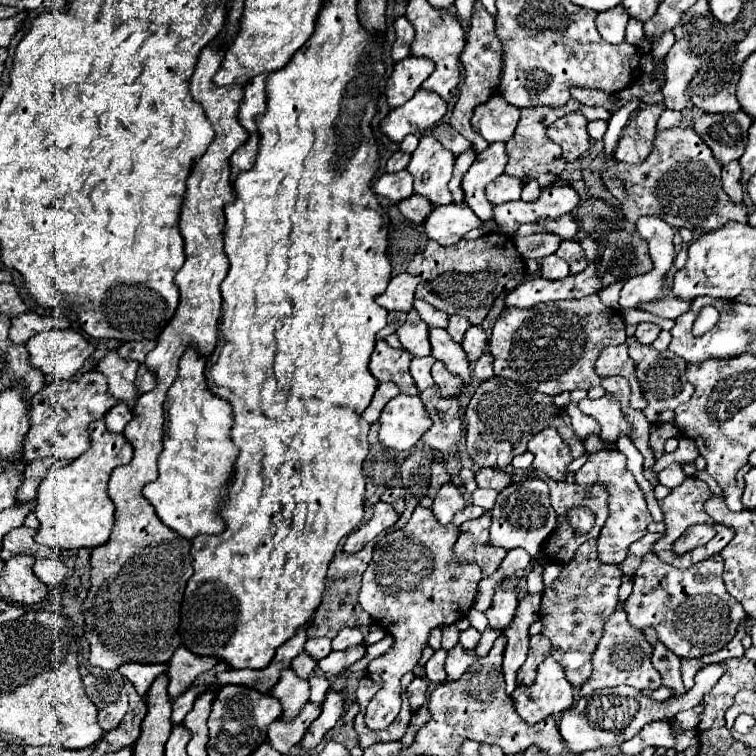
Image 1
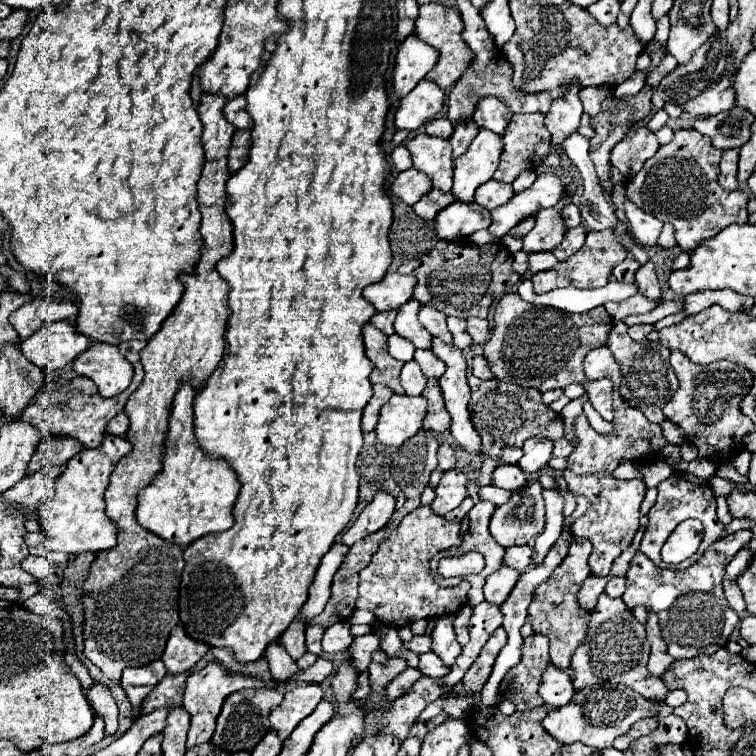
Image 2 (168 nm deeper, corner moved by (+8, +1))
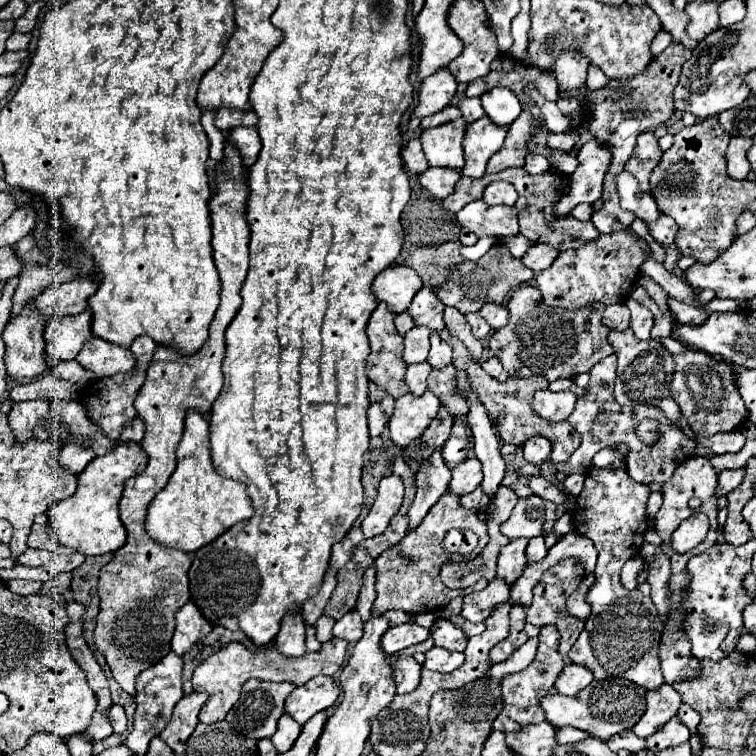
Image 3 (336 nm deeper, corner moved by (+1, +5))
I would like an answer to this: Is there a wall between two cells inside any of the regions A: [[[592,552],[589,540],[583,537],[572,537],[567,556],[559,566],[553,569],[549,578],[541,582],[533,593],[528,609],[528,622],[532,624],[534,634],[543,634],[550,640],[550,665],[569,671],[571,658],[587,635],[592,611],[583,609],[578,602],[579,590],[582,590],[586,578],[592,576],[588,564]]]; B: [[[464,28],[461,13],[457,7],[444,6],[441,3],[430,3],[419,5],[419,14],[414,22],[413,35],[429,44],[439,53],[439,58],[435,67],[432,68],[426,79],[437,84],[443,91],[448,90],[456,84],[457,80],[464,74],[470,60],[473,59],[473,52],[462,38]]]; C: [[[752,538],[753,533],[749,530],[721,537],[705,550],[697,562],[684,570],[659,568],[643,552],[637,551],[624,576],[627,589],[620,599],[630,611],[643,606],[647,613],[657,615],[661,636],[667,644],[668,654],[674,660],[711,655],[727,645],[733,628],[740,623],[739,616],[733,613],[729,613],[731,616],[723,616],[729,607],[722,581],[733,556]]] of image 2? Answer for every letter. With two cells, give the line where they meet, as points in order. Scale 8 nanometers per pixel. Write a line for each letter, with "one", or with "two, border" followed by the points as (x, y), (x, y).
A: one
B: one
C: one

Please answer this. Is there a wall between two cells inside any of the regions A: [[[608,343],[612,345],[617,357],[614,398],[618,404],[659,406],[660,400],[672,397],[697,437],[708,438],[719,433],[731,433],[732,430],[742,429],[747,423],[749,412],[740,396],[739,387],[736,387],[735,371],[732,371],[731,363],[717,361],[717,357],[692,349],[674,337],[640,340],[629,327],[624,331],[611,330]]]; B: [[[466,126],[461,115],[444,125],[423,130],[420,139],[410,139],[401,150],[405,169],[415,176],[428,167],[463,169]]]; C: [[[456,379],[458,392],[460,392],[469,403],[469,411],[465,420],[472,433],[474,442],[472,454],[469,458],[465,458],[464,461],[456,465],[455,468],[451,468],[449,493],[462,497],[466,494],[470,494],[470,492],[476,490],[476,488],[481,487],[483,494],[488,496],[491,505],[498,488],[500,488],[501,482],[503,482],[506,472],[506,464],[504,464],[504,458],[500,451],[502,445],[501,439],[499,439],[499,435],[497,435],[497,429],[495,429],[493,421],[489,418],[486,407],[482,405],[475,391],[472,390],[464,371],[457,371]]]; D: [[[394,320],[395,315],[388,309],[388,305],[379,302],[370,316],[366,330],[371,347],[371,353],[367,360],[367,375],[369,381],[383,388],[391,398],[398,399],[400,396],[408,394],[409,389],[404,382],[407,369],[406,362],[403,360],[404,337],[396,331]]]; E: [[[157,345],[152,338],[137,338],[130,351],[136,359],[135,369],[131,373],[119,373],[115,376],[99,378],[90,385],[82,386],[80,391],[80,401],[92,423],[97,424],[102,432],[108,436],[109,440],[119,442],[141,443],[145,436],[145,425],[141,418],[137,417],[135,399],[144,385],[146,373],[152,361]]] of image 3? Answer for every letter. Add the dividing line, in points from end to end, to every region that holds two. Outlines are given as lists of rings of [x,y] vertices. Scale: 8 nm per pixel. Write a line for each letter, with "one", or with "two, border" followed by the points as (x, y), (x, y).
A: two, border (659, 339), (658, 341), (673, 359), (673, 373), (668, 386), (671, 396)
B: two, border (420, 139), (419, 142), (429, 166)
C: two, border (472, 454), (481, 465), (481, 486)
D: one
E: two, border (137, 417), (121, 432), (119, 440)

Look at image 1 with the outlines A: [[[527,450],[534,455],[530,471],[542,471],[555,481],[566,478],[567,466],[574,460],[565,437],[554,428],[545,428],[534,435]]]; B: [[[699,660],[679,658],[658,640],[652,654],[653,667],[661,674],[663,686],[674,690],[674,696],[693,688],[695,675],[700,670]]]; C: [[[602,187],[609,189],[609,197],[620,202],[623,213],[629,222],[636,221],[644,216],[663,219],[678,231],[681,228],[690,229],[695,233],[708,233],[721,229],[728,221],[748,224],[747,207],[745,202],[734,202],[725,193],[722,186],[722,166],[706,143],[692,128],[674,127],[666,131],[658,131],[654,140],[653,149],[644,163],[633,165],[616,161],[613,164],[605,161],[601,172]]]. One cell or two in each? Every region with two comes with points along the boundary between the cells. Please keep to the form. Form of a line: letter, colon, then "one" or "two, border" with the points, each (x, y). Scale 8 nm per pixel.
A: one
B: two, border (681, 658), (681, 679), (682, 685), (686, 690)
C: one

